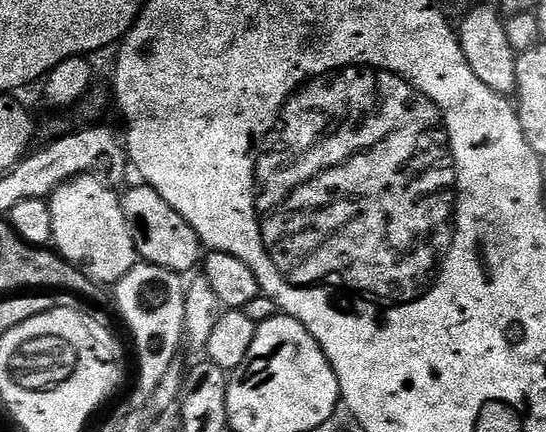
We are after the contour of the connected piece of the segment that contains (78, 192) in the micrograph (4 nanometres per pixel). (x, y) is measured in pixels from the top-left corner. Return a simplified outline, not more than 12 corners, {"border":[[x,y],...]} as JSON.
{"border":[[94,174],[49,198],[59,255],[103,286],[137,263],[120,193]]}

